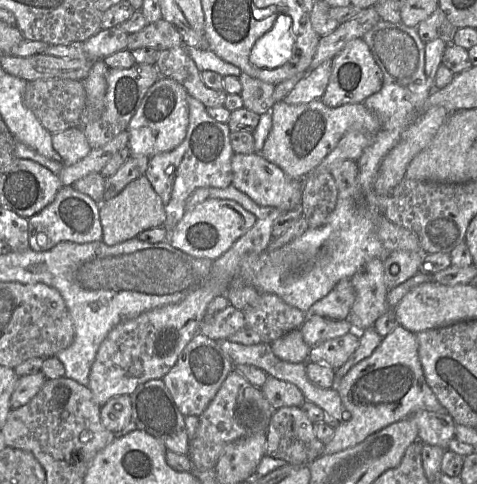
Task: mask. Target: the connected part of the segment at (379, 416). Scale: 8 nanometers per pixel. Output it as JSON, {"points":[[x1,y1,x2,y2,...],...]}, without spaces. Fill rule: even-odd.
{"points":[[399,324,383,337,369,357,339,377,335,388,346,414,331,439,325,443,323,454,334,454,353,447,369,435,420,410,447,413,425,381,416,334]]}

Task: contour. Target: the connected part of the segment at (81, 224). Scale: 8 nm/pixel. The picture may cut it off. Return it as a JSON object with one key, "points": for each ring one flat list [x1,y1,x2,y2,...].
{"points":[[72,185,62,186,48,206,29,218,29,248,43,252,63,241,74,243,101,241,103,229,99,211,100,204,90,196,75,190]]}

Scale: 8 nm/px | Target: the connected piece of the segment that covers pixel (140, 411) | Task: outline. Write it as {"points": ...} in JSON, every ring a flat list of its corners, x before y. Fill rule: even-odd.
{"points":[[149,380,139,385,129,396,132,405,132,422,135,422,138,430,143,430,163,442,168,451,188,455,189,417,185,417,179,411,163,380]]}

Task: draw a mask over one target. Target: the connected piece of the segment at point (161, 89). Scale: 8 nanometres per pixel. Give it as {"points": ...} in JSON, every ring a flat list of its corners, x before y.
{"points":[[160,76,143,97,128,125,130,156,152,157,176,148,185,138,188,127,188,92,177,81]]}

